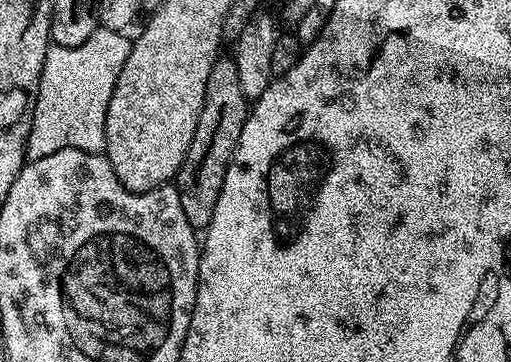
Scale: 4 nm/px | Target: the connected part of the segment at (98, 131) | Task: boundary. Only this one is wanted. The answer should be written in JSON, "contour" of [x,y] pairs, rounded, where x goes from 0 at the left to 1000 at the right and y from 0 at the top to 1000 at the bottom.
{"contour":[[[190,77],[166,116],[119,122],[92,149],[49,401],[55,445],[100,431],[100,420],[123,409],[155,409],[180,425],[204,417],[209,287],[217,287],[217,254],[256,124],[245,102],[233,83]]]}

